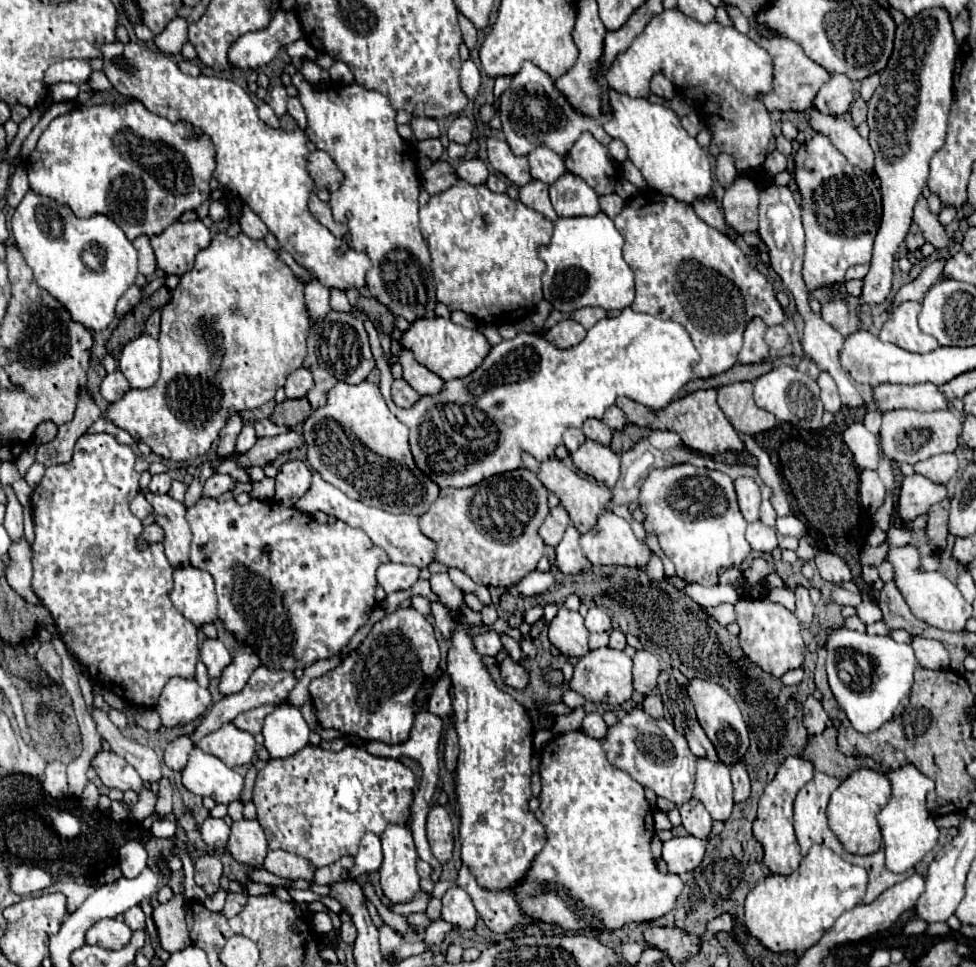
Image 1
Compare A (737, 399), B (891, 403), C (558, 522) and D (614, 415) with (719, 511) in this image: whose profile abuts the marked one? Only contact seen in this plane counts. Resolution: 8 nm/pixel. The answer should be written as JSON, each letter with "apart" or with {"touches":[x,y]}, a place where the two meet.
{"A":"apart","B":"apart","C":"apart","D":"apart"}

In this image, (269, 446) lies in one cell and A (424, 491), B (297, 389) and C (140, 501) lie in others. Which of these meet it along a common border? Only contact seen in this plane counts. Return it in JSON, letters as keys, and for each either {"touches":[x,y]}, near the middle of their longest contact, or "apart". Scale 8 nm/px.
{"A":{"touches":[302,436]},"B":"apart","C":"apart"}

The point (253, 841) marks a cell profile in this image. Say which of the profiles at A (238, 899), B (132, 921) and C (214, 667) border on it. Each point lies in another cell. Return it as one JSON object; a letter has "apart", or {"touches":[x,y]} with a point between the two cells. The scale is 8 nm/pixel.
{"A":"apart","B":"apart","C":"apart"}

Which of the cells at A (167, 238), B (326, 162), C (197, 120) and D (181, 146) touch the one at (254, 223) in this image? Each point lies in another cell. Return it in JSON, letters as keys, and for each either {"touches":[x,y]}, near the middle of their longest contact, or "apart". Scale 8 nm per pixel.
{"A":"apart","B":"apart","C":{"touches":[258,216]},"D":"apart"}

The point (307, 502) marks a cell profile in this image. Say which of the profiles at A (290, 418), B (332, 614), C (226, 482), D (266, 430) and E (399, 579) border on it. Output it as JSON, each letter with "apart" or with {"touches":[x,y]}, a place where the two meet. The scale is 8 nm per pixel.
{"A":"apart","B":{"touches":[367,536]},"C":"apart","D":"apart","E":{"touches":[405,564]}}

